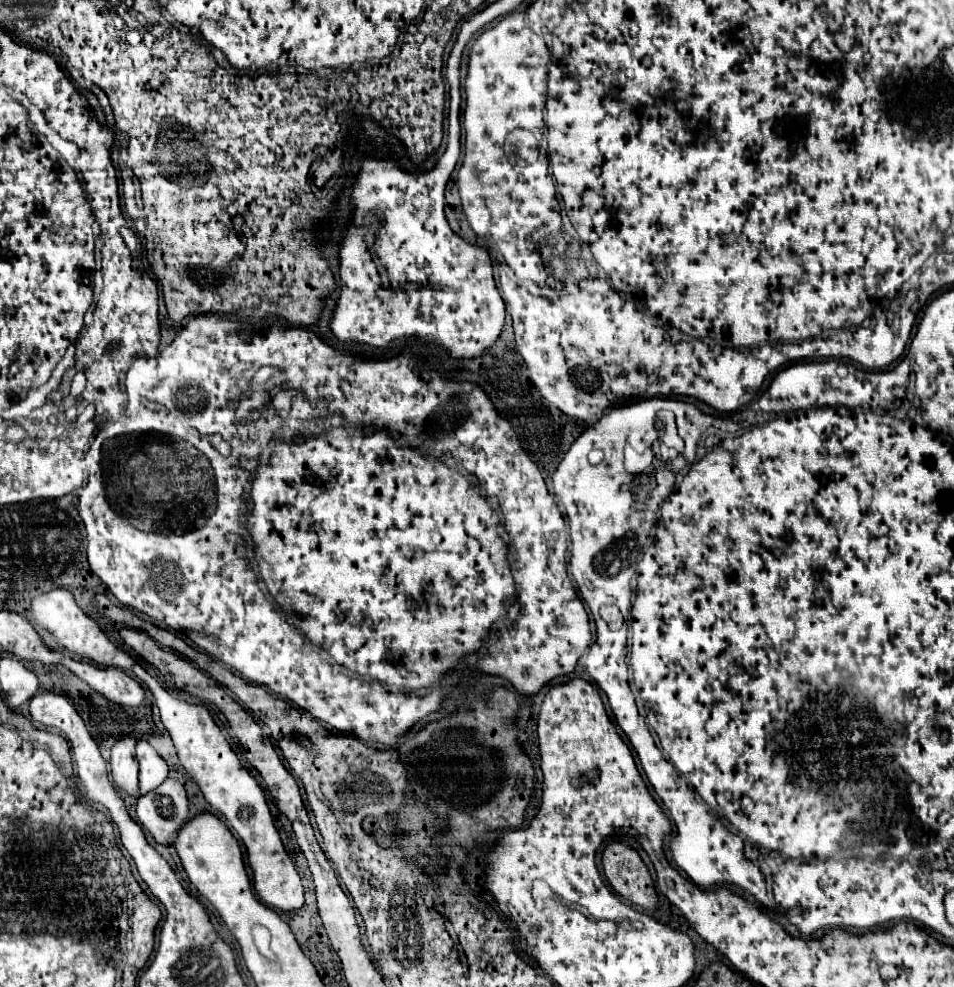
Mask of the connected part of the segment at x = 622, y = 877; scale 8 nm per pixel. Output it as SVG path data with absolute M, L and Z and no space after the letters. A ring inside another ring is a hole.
M611 841L602 854L603 871L611 887L643 909L657 909L657 893L649 869L639 853L621 843Z

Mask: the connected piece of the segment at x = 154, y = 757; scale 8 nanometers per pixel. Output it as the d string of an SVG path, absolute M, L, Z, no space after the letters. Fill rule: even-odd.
M137 743L137 761L139 761L139 789L141 793L149 793L157 789L167 779L167 763L159 757L159 753L147 743Z

